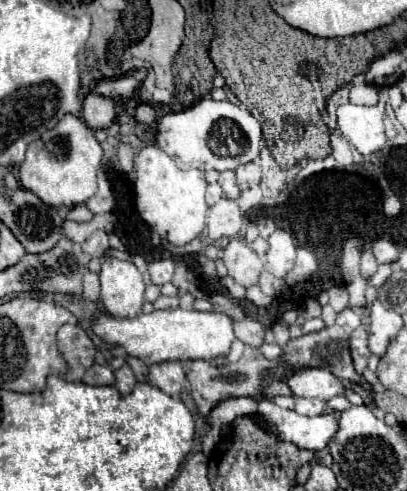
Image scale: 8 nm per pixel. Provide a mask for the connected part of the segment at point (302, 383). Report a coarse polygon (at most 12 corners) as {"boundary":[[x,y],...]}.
{"boundary":[[327,368],[291,370],[287,386],[303,398],[329,400],[343,384]]}

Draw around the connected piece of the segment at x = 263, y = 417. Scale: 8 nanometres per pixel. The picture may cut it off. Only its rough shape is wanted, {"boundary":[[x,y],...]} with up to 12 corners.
{"boundary":[[259,400],[257,416],[281,440],[323,450],[339,428],[333,412],[311,418]]}

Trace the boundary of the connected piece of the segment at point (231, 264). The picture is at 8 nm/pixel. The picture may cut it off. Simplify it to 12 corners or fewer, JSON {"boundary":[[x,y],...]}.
{"boundary":[[241,238],[223,248],[229,276],[257,284],[263,258]]}

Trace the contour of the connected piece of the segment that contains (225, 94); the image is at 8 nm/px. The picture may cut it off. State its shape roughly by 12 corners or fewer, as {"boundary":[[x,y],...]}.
{"boundary":[[217,72],[213,81],[212,100],[247,108]]}

